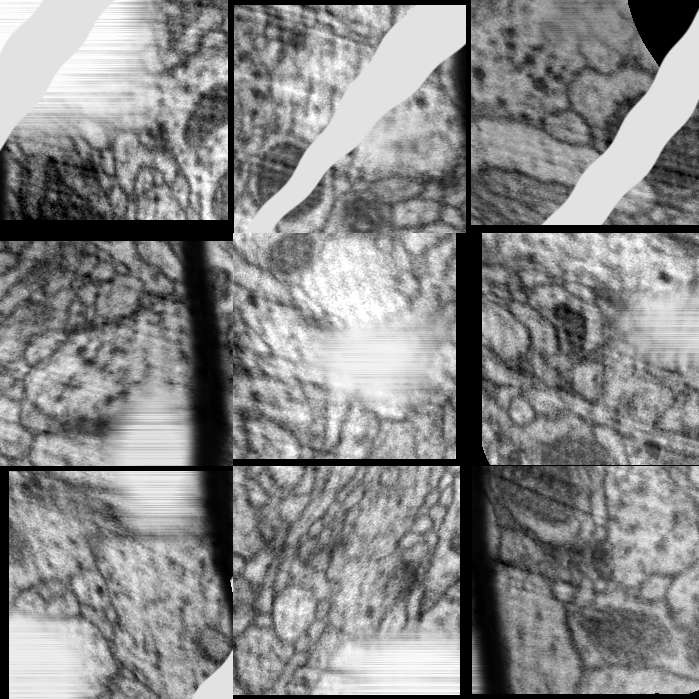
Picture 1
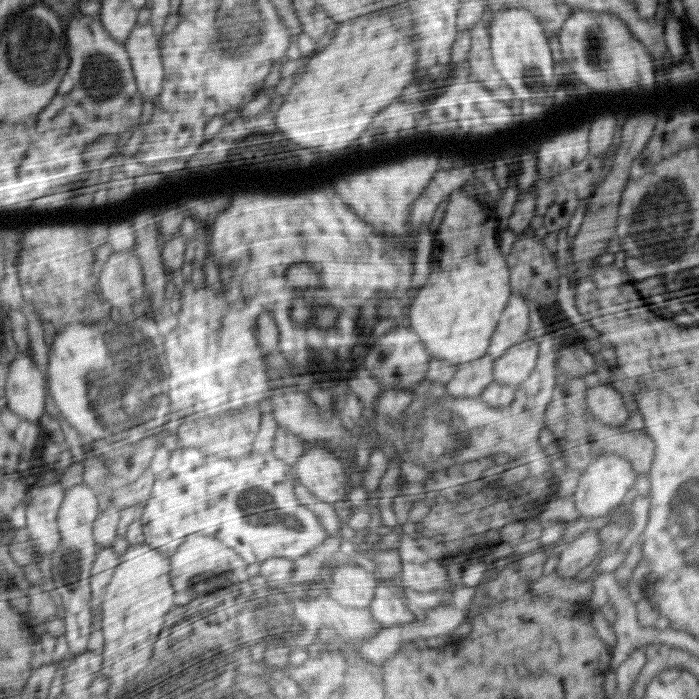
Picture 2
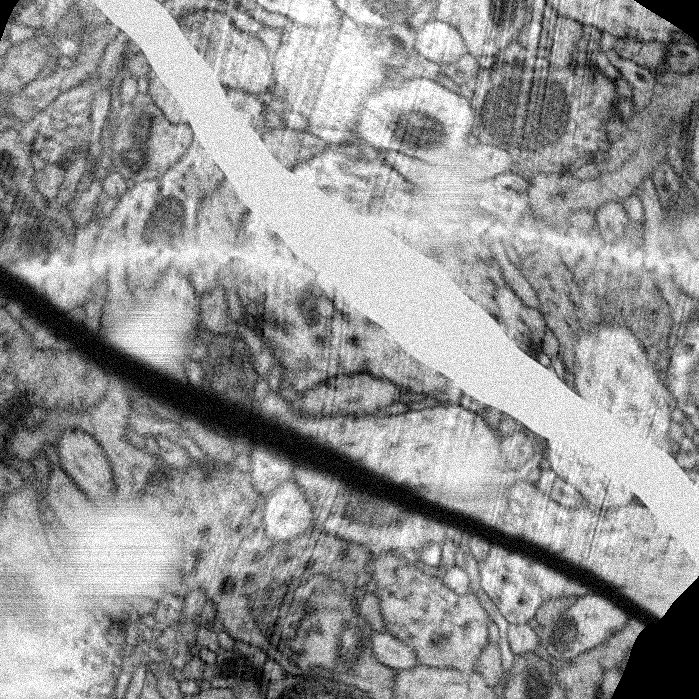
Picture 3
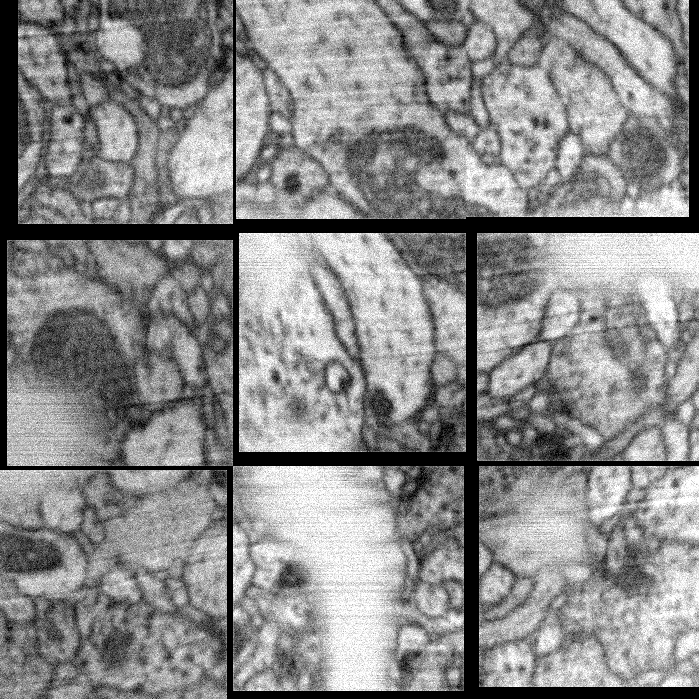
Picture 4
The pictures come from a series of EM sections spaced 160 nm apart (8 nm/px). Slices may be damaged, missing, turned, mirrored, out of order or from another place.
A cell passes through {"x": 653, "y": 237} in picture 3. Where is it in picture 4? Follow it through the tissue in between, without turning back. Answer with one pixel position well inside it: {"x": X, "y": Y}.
{"x": 119, "y": 141}

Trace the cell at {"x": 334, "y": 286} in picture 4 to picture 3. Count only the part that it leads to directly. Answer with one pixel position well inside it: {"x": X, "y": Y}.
{"x": 360, "y": 394}

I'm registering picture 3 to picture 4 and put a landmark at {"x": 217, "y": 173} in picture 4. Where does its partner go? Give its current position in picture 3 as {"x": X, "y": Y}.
{"x": 592, "y": 336}

